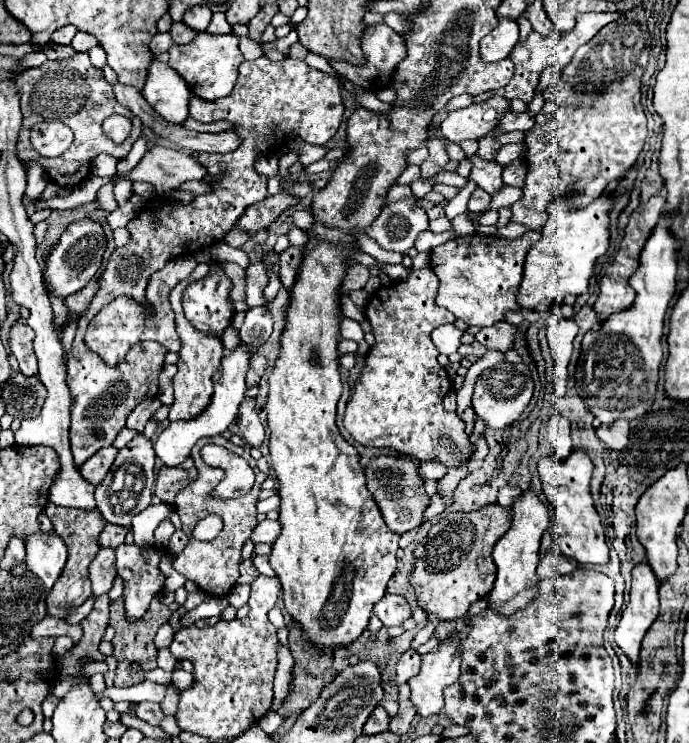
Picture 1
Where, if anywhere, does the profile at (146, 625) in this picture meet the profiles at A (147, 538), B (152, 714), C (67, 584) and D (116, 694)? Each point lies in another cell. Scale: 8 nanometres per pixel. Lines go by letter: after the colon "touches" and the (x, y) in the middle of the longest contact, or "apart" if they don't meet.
A: apart
B: apart
C: apart
D: touches (129, 685)

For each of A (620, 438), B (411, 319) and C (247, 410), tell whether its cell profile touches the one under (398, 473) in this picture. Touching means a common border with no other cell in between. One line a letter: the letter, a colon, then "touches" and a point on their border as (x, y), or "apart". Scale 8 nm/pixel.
A: apart
B: touches (407, 455)
C: apart

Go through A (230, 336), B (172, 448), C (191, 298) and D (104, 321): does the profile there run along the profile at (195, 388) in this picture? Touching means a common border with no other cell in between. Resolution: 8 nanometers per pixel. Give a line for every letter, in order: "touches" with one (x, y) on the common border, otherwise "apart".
A: touches (222, 343)
B: touches (210, 396)
C: touches (182, 306)
D: touches (172, 308)

